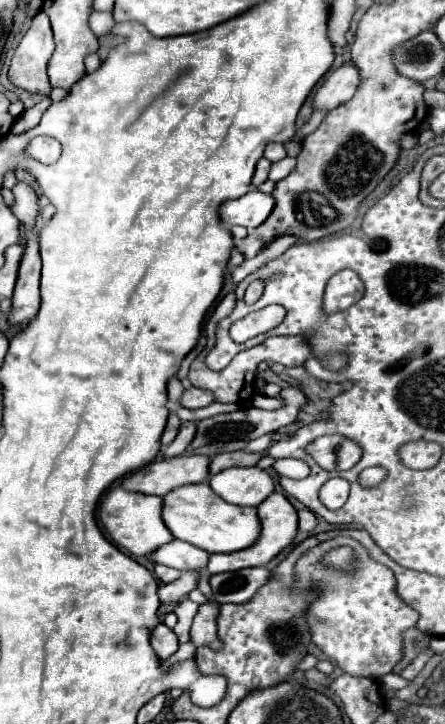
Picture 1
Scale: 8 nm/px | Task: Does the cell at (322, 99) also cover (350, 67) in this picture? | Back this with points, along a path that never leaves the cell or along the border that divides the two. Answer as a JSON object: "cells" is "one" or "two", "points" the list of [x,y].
{"cells":"one","points":[[340,87]]}

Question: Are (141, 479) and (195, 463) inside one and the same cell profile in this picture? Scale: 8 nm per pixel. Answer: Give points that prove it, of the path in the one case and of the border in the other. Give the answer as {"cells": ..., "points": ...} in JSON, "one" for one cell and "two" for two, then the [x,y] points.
{"cells":"one","points":[[168,467]]}

